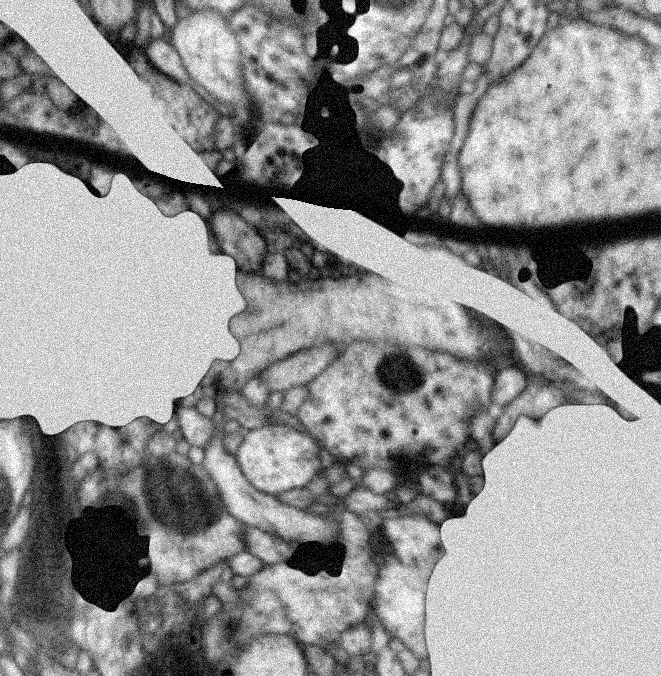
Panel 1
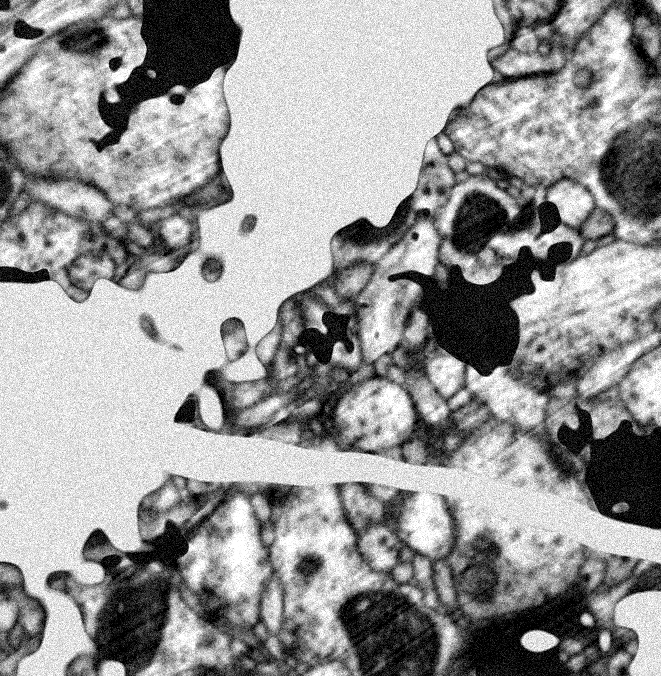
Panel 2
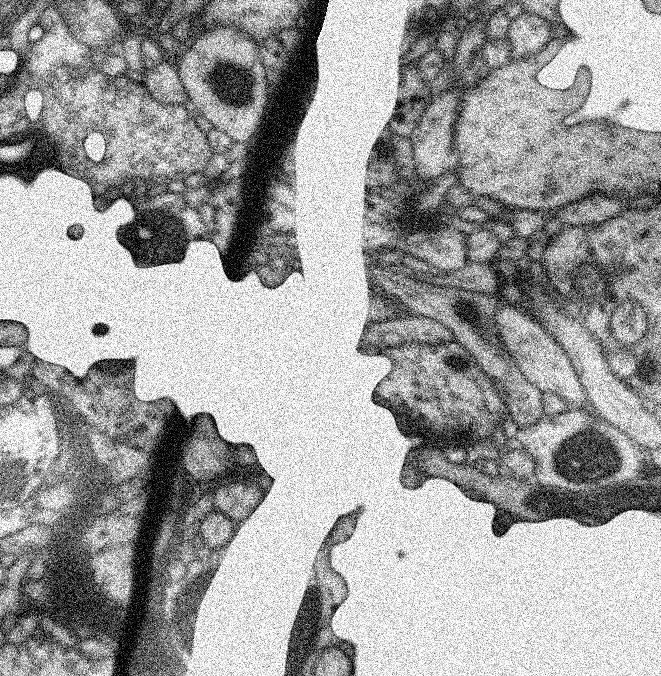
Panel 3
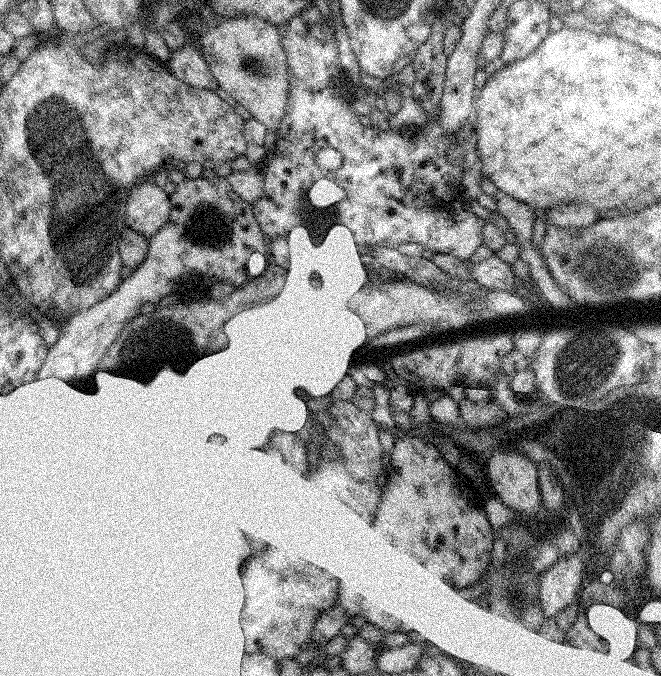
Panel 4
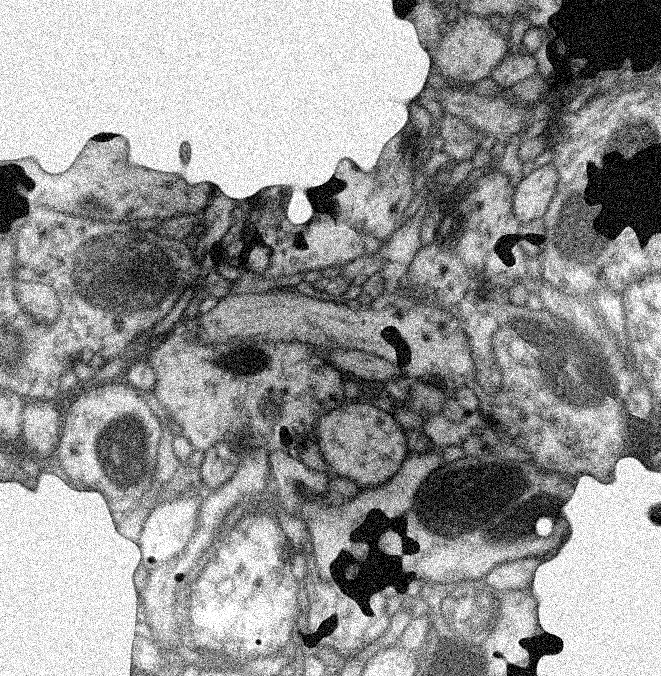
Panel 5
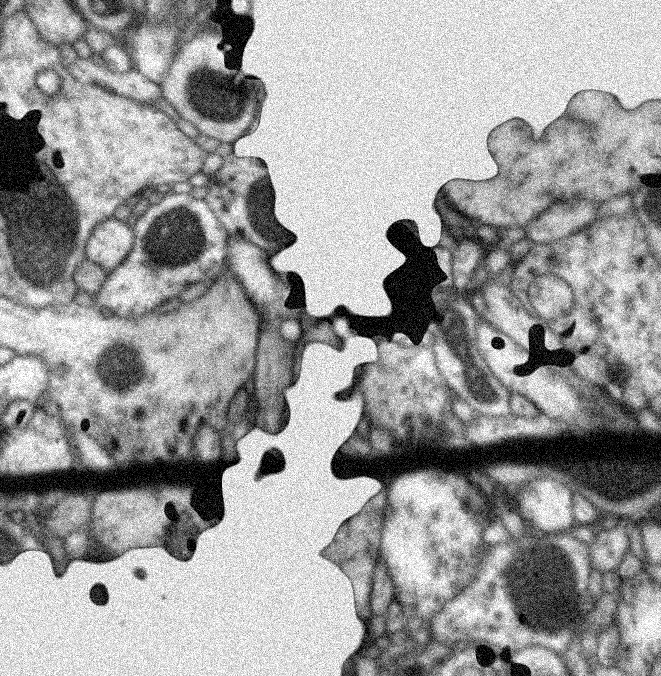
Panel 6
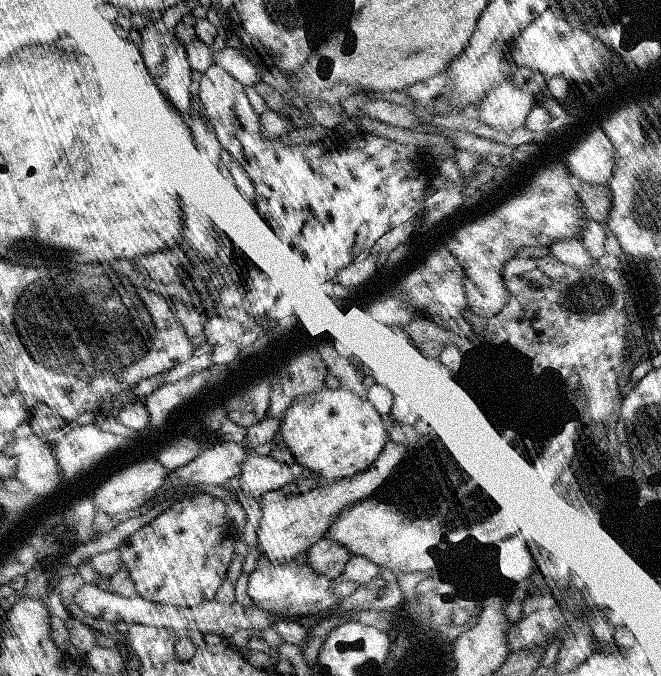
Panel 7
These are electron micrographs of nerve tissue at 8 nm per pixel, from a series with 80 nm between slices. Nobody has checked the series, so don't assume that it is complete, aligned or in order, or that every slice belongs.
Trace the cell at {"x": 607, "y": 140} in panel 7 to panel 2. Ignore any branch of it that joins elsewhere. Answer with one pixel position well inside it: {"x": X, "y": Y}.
{"x": 573, "y": 204}

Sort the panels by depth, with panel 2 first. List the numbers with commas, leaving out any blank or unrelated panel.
2, 6, 3, 4, 1, 5, 7

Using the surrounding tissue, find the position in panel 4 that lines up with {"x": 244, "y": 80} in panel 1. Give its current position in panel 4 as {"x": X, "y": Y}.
{"x": 280, "y": 91}

